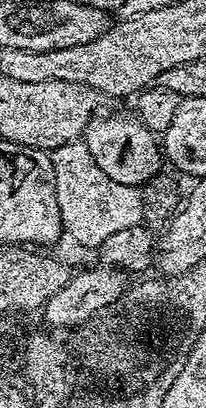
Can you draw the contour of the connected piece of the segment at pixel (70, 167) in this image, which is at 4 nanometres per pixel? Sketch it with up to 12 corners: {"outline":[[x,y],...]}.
{"outline":[[86,140],[50,150],[68,238],[94,250],[144,224],[140,190]]}

